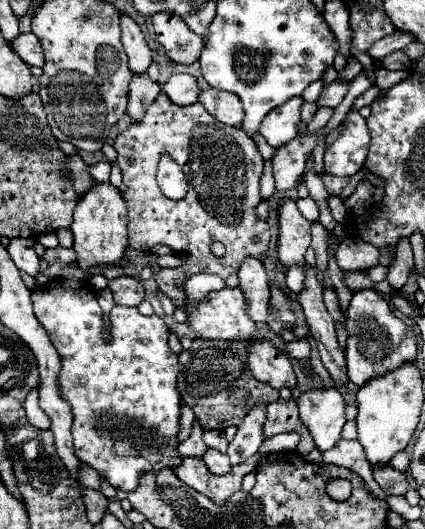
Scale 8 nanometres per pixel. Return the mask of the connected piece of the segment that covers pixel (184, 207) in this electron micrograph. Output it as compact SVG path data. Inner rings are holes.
M160 92L158 98L144 112L142 120L128 124L128 128L116 136L112 146L118 152L116 162L122 168L124 184L126 184L126 192L122 196L128 206L130 248L146 254L146 252L152 252L156 244L162 244L162 246L170 246L174 252L186 252L192 258L186 264L182 264L180 268L162 270L156 274L158 288L174 304L184 302L186 296L180 286L188 276L198 274L198 272L206 272L206 274L216 274L226 280L232 272L236 272L240 268L240 264L246 256L254 256L258 260L266 258L268 244L270 244L268 224L264 220L258 220L254 214L254 208L262 200L260 198L260 176L262 176L264 160L262 160L254 140L244 136L242 130L226 126L226 124L218 124L218 120L214 120L214 116L210 116L210 112L206 112L206 108L202 108L200 102L190 104L190 106L178 106L178 104L170 102L164 92ZM162 154L168 154L170 158L174 158L186 174L188 194L178 202L174 202L174 200L162 196L162 192L158 192L156 168L158 168L158 160ZM212 242L224 242L226 254L214 256L210 250Z

